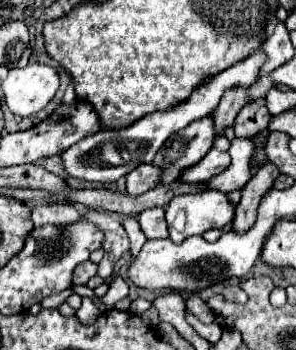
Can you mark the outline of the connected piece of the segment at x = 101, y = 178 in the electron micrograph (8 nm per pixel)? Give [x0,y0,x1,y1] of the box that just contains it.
[63,49,267,183]

